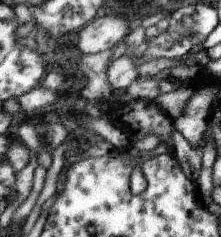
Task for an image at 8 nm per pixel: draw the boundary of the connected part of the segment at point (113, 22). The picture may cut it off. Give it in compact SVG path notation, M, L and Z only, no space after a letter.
M96 17L79 31L78 50L82 53L97 54L114 49L128 35L131 28L128 22L119 17Z

